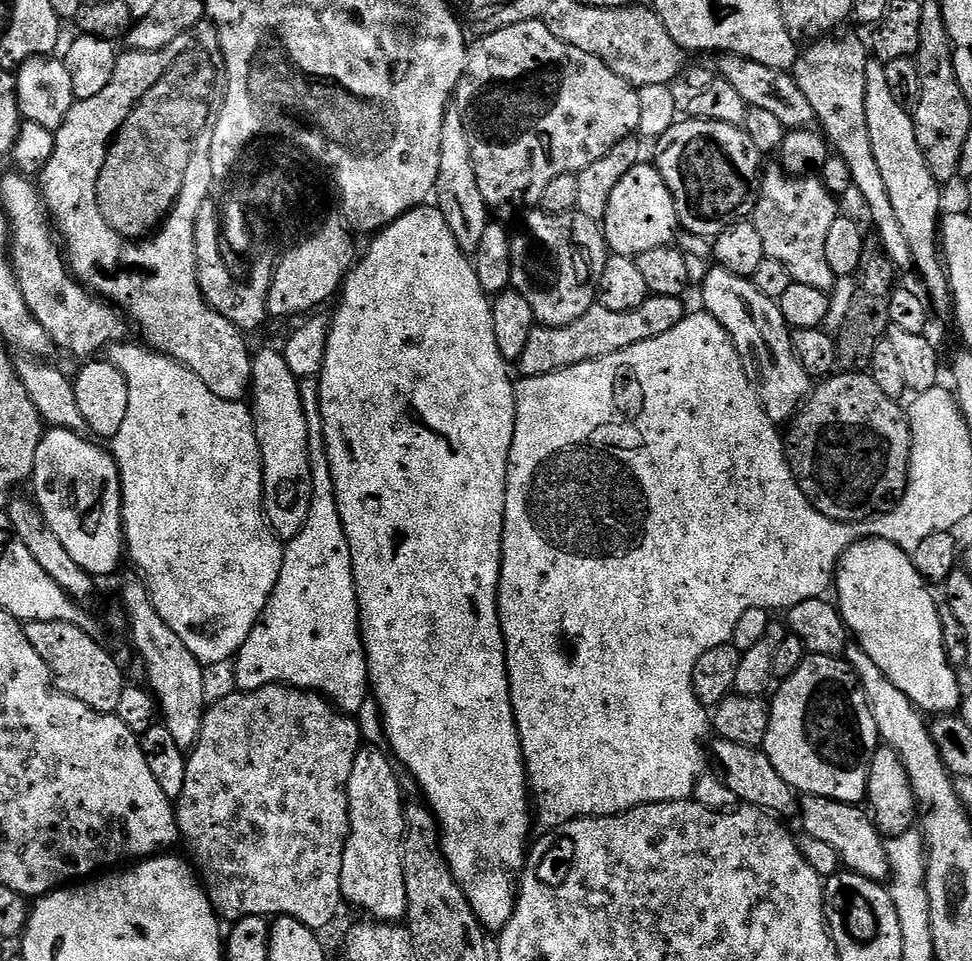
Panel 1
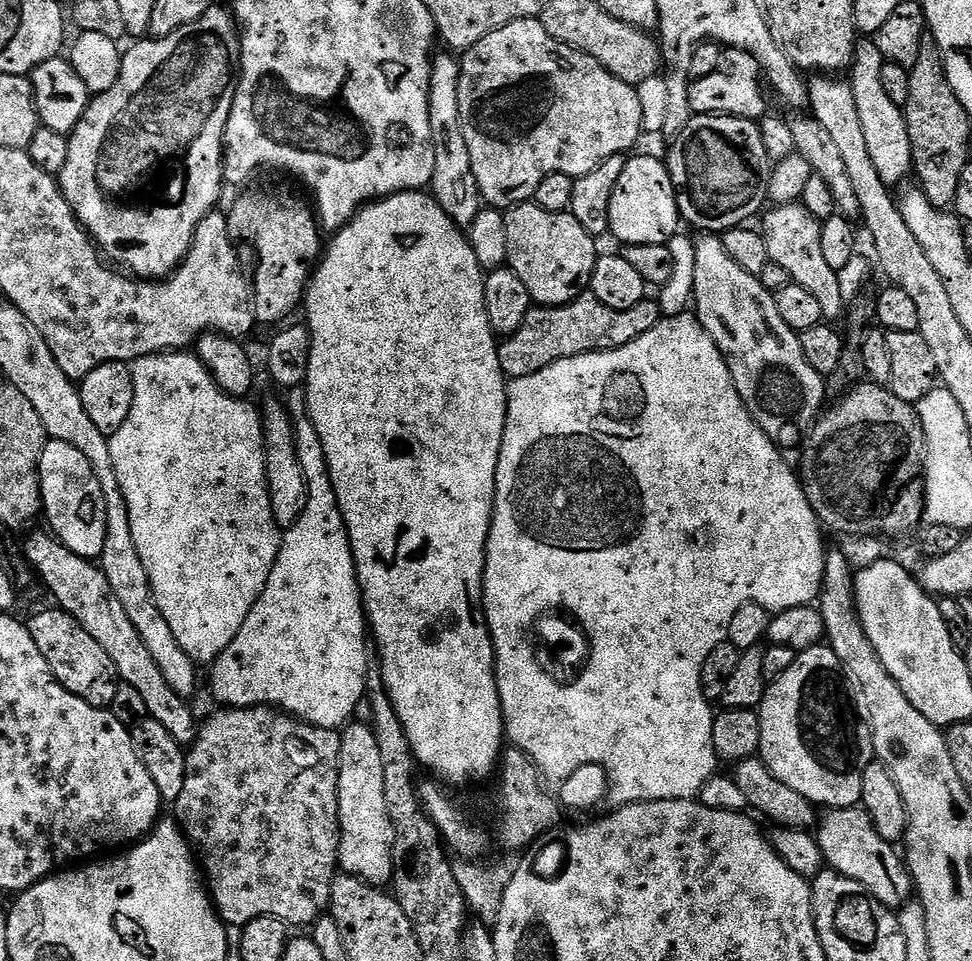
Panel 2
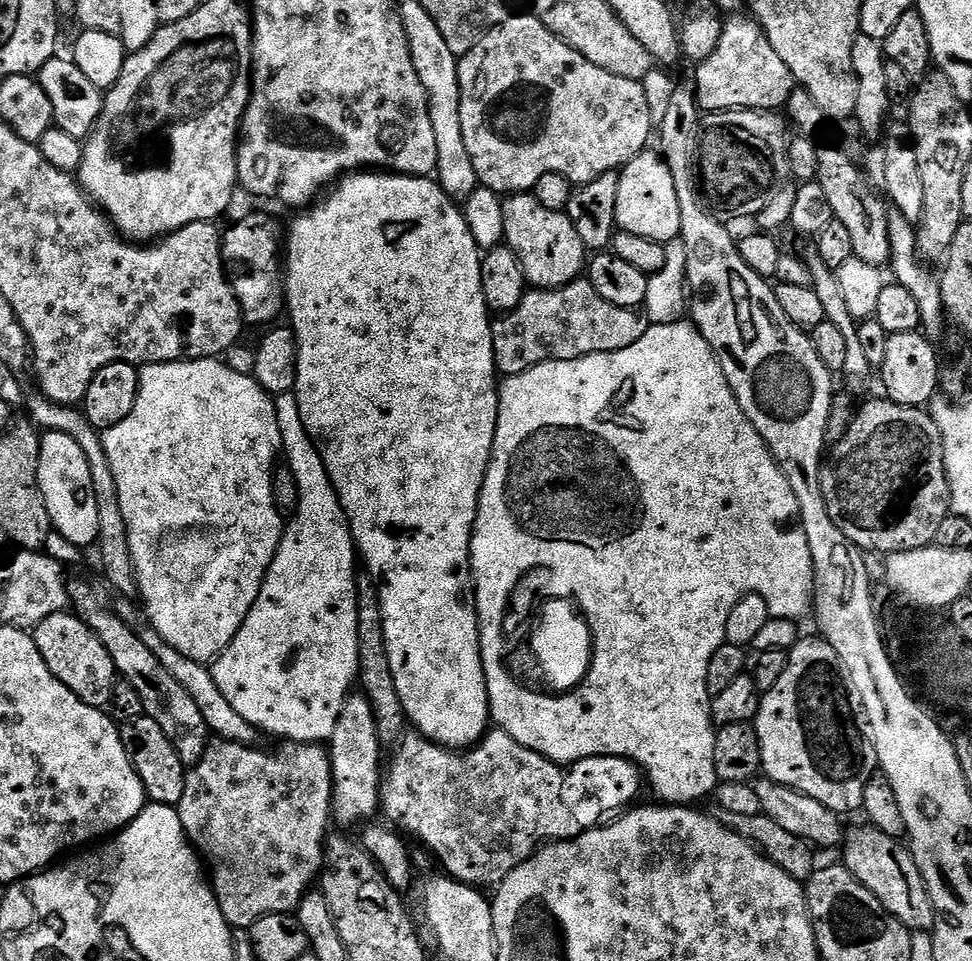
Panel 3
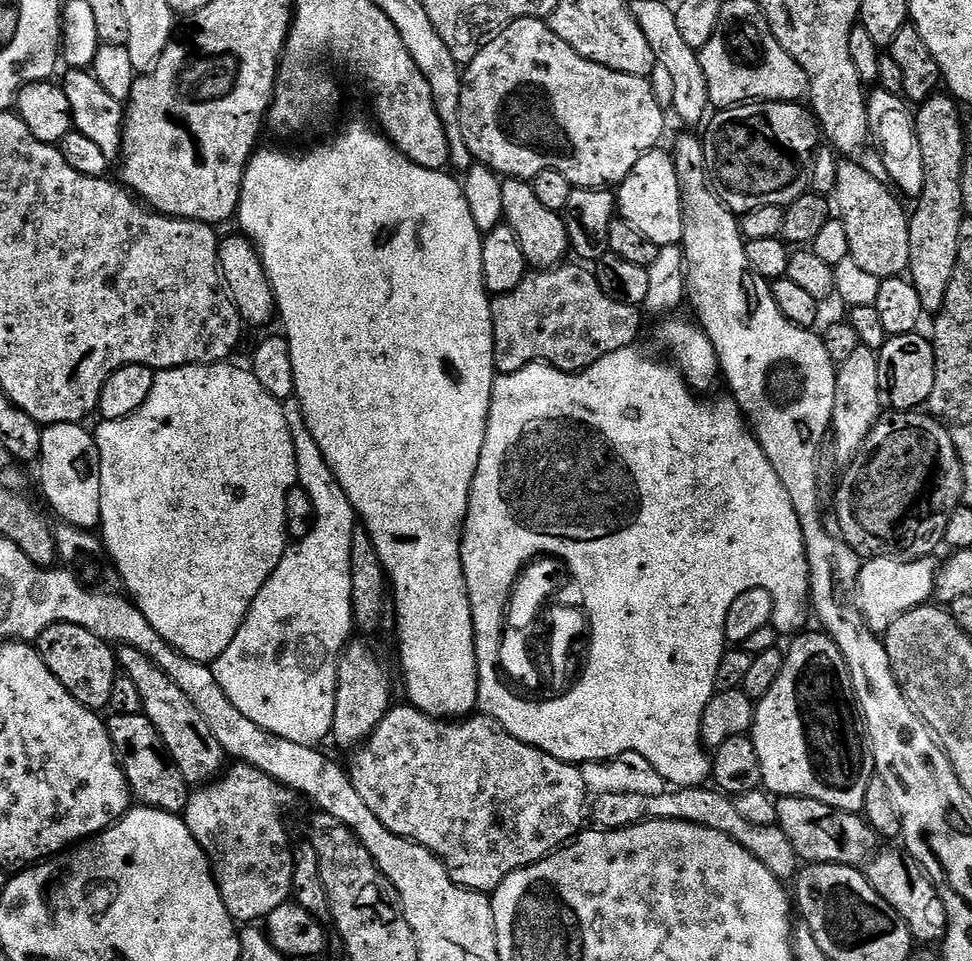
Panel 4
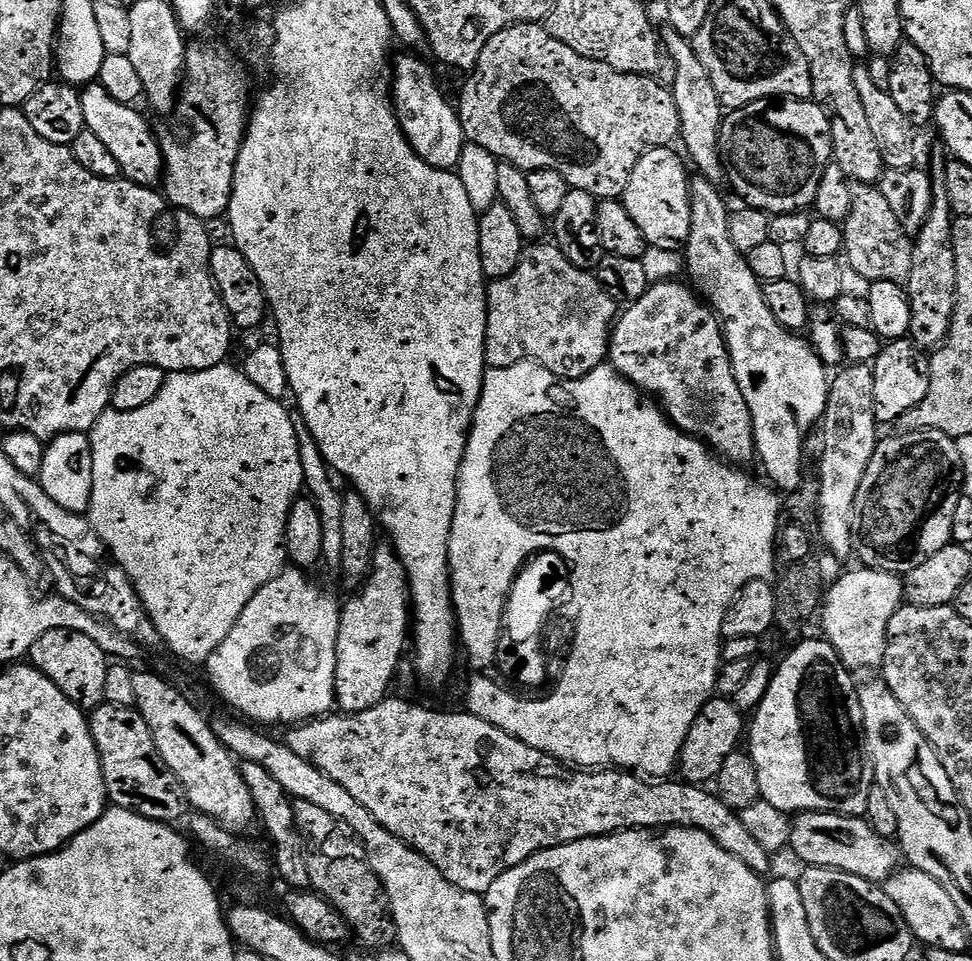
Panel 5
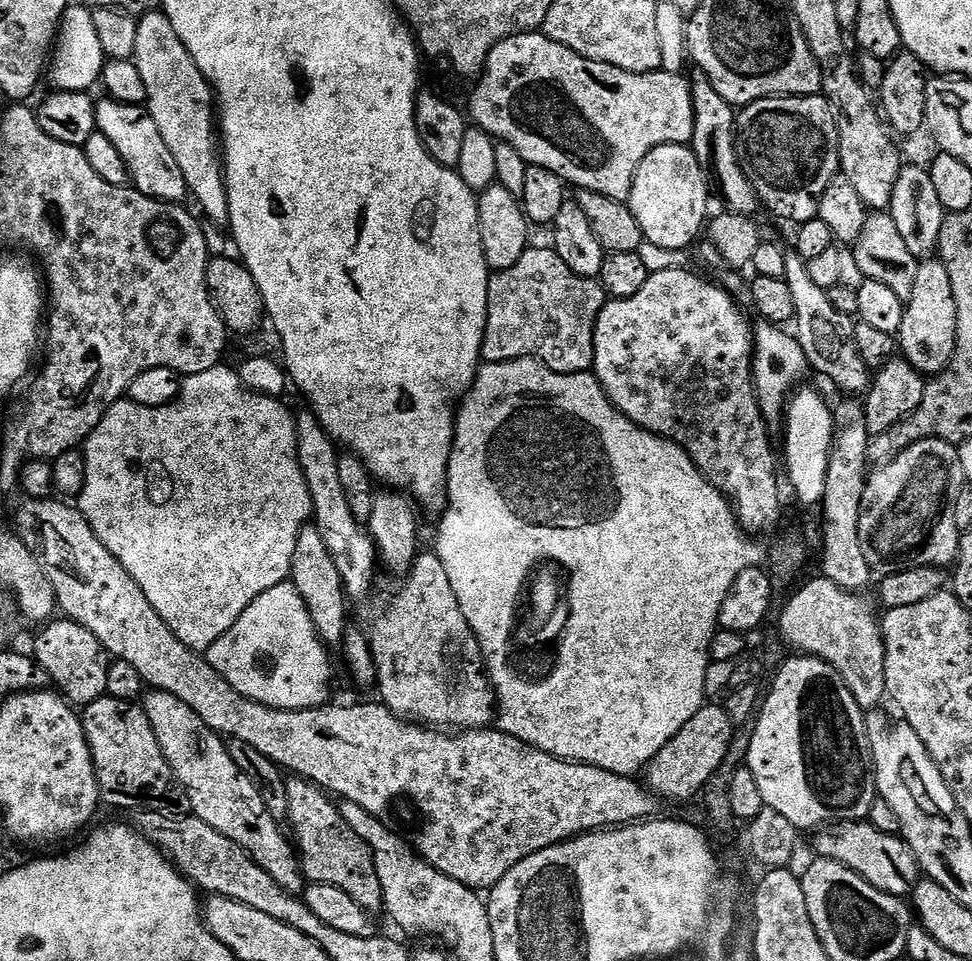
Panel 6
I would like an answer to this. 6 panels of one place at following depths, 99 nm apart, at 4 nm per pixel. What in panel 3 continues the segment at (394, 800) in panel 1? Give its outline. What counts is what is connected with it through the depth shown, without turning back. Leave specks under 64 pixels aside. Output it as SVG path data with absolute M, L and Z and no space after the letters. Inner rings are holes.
M352 694L345 700L344 709L334 726L334 734L327 750L332 763L332 807L335 819L344 824L356 824L359 820L370 819L380 808L382 745L378 738L374 710L367 696Z

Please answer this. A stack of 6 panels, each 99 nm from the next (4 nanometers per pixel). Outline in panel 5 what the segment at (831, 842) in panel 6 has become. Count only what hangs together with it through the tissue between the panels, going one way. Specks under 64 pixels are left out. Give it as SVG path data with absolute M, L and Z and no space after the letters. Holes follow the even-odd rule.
M801 812L792 821L790 852L813 868L836 868L871 884L883 885L898 871L902 853L895 839L875 832L867 819L837 812Z

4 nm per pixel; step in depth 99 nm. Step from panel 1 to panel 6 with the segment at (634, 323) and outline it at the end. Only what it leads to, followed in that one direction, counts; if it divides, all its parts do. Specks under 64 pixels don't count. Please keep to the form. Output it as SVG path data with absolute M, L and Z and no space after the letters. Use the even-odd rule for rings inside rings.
M530 246L510 270L492 272L488 277L488 321L484 331L483 359L490 364L501 364L507 360L531 358L555 372L592 372L594 326L605 303L606 293L599 279L574 274L551 246Z

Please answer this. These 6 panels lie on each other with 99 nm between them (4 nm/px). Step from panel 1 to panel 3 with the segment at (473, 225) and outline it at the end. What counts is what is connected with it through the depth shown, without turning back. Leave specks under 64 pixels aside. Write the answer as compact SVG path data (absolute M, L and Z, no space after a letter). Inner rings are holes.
M418 2L399 5L398 15L404 22L404 32L408 36L408 49L412 55L411 71L419 87L428 94L428 117L430 126L434 126L434 142L438 142L438 162L434 173L440 189L451 200L463 202L474 194L478 187L476 171L466 154L466 142L462 142L462 124L460 122L460 65L458 57L446 46L442 30L426 14Z

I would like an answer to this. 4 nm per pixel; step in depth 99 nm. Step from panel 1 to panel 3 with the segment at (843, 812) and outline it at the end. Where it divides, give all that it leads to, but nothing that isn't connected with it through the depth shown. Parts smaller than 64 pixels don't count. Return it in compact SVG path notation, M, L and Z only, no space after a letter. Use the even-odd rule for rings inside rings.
M871 826L856 828L842 840L843 867L876 899L877 904L913 933L928 932L937 923L938 913L932 906L928 887L914 862L911 851L899 839L878 832Z

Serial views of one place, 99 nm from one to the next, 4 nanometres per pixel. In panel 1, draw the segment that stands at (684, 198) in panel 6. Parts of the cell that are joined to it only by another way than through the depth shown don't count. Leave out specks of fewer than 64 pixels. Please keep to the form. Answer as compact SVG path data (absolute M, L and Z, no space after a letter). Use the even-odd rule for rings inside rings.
M641 162L618 182L614 194L610 194L610 206L602 221L604 243L609 253L617 256L637 257L646 254L646 250L658 250L658 246L669 246L678 233L676 203L662 182L655 163Z

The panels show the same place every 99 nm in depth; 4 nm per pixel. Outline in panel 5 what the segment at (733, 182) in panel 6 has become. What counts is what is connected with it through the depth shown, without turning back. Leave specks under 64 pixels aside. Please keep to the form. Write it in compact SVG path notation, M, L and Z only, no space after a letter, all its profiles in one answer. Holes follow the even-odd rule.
M670 26L662 32L662 44L677 67L677 77L670 91L678 106L680 114L679 139L684 140L683 151L688 151L687 159L696 163L696 172L706 177L709 182L717 186L728 184L728 171L724 169L724 157L720 154L720 124L726 115L725 109L718 98L718 90L714 90L714 82L710 82L710 74L706 74L706 66L692 49L691 39L678 34Z

